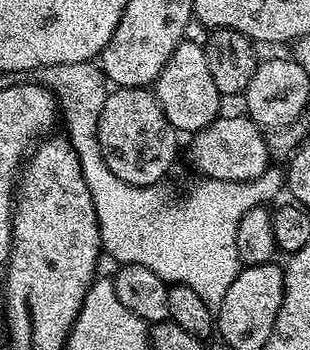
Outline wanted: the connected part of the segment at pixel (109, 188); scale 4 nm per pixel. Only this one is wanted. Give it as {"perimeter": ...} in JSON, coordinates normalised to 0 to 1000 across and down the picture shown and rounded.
{"perimeter":[[[313,171],[139,189],[119,197],[113,229],[116,237],[145,243],[184,280],[203,354],[210,343],[213,371],[206,374],[216,380],[216,397],[235,409],[235,423],[248,431],[268,509],[294,543],[335,729],[377,743],[381,757],[474,760],[474,771],[500,771],[500,783],[513,783],[513,794],[526,794],[548,817],[561,811],[616,817],[616,829],[629,829],[629,840],[642,840],[642,851],[655,851],[655,863],[668,863],[674,880],[697,886],[729,849],[745,806],[758,806],[758,794],[784,763],[771,737],[771,714],[758,703],[758,666],[771,657],[771,631],[781,629],[784,611],[797,611],[797,600],[839,594],[865,586],[871,580],[865,571],[897,569],[890,560],[919,537],[916,489],[903,477],[894,483],[894,474],[871,474],[848,497],[835,497],[835,509],[810,509],[797,520],[652,511],[648,526],[629,529],[613,543],[610,560],[590,563],[587,571],[542,571],[532,563],[529,534],[423,531],[371,509],[371,497],[345,486],[345,463],[319,417],[319,360],[313,357],[345,271],[345,231],[339,203],[329,200]]]}

